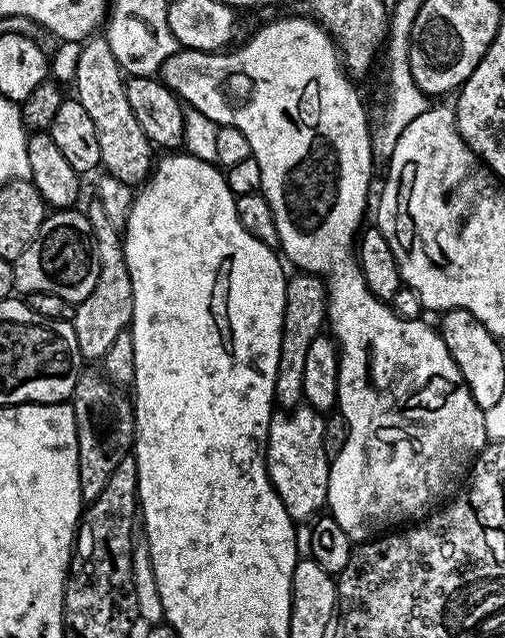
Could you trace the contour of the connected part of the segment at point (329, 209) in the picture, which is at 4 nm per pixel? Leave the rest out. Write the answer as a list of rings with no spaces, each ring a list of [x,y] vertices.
[[[307,16],[304,17],[284,17],[281,21],[272,21],[269,25],[262,26],[245,45],[238,46],[233,53],[228,53],[229,51],[203,53],[200,49],[181,48],[170,59],[166,59],[158,77],[166,88],[172,90],[180,98],[187,108],[202,111],[202,115],[206,115],[206,119],[214,119],[216,125],[238,127],[238,131],[242,131],[242,135],[246,135],[246,143],[250,143],[251,156],[258,159],[258,167],[262,170],[260,192],[270,203],[270,211],[274,211],[274,223],[278,227],[278,239],[280,240],[279,252],[285,258],[288,256],[296,264],[297,270],[323,277],[328,286],[327,324],[330,326],[331,336],[340,351],[338,411],[348,424],[348,438],[346,439],[346,447],[342,447],[339,455],[331,458],[330,461],[326,509],[338,523],[338,527],[342,527],[342,531],[346,531],[348,538],[354,543],[359,543],[371,541],[377,535],[383,535],[405,523],[412,523],[417,519],[427,517],[461,484],[462,478],[469,472],[472,462],[476,460],[484,446],[489,444],[489,439],[486,435],[484,410],[478,407],[478,403],[474,403],[474,399],[470,395],[470,387],[462,379],[462,371],[458,371],[458,363],[454,363],[454,359],[450,355],[446,343],[440,338],[439,332],[433,326],[431,329],[426,323],[427,320],[424,319],[403,321],[393,311],[389,302],[380,301],[370,291],[370,287],[366,287],[366,279],[362,275],[357,254],[354,252],[354,238],[361,232],[362,226],[365,224],[365,222],[363,223],[364,208],[368,205],[368,184],[372,181],[372,137],[368,134],[368,113],[364,110],[363,103],[360,102],[359,91],[352,86],[355,84],[350,80],[340,60],[335,41],[315,21]]]

